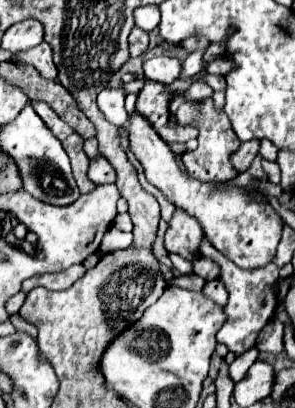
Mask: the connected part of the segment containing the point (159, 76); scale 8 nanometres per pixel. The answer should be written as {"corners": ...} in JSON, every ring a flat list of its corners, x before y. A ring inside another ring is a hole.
{"corners":[[158,56,144,62,144,76,154,82,172,84,182,74,182,60,170,56]]}

